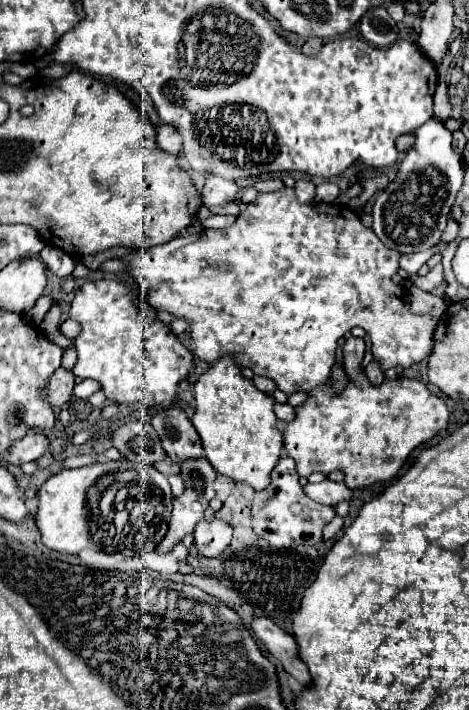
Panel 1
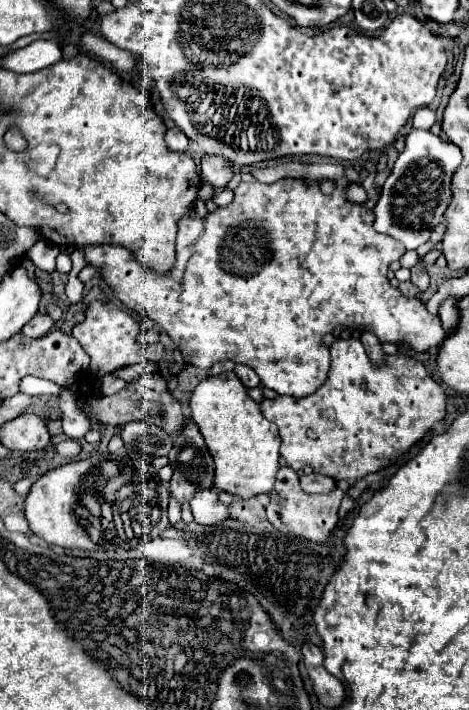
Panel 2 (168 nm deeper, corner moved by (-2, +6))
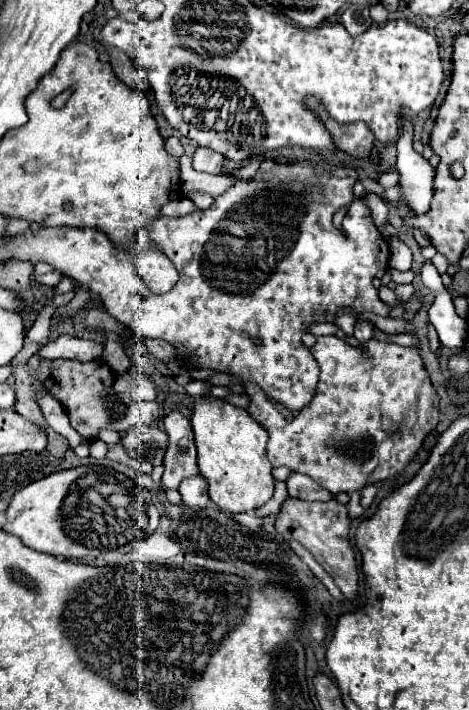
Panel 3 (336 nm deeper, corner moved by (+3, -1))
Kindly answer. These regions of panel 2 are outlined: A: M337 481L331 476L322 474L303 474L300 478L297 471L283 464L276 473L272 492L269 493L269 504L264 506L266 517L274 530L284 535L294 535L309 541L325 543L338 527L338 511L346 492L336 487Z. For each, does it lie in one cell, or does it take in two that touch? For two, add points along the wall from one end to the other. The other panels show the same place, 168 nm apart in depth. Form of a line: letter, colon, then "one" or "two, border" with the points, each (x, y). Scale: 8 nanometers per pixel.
A: two, border (300, 478), (299, 485), (308, 493), (328, 492), (335, 486)

